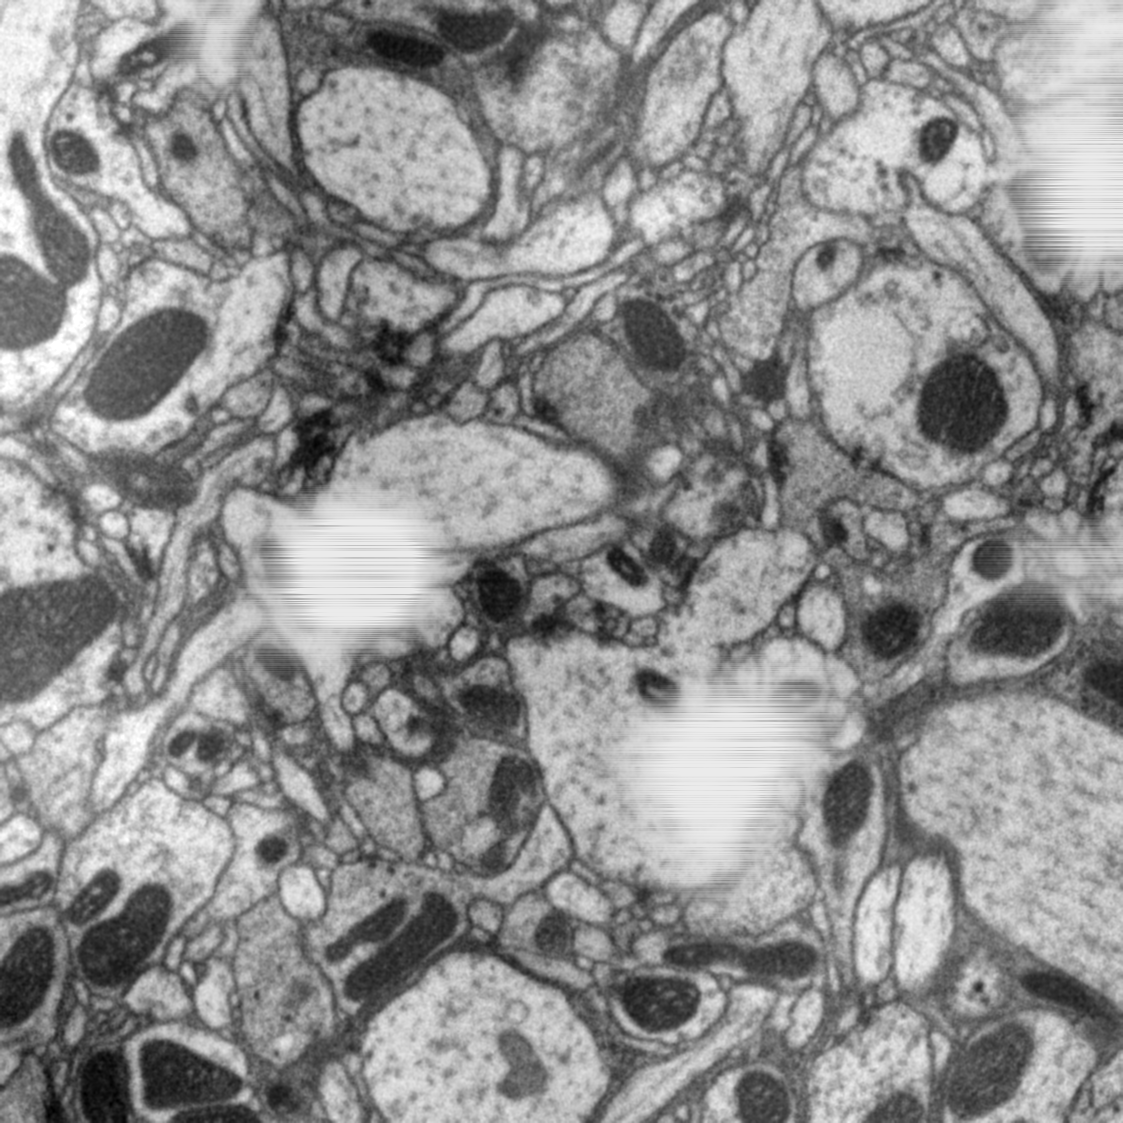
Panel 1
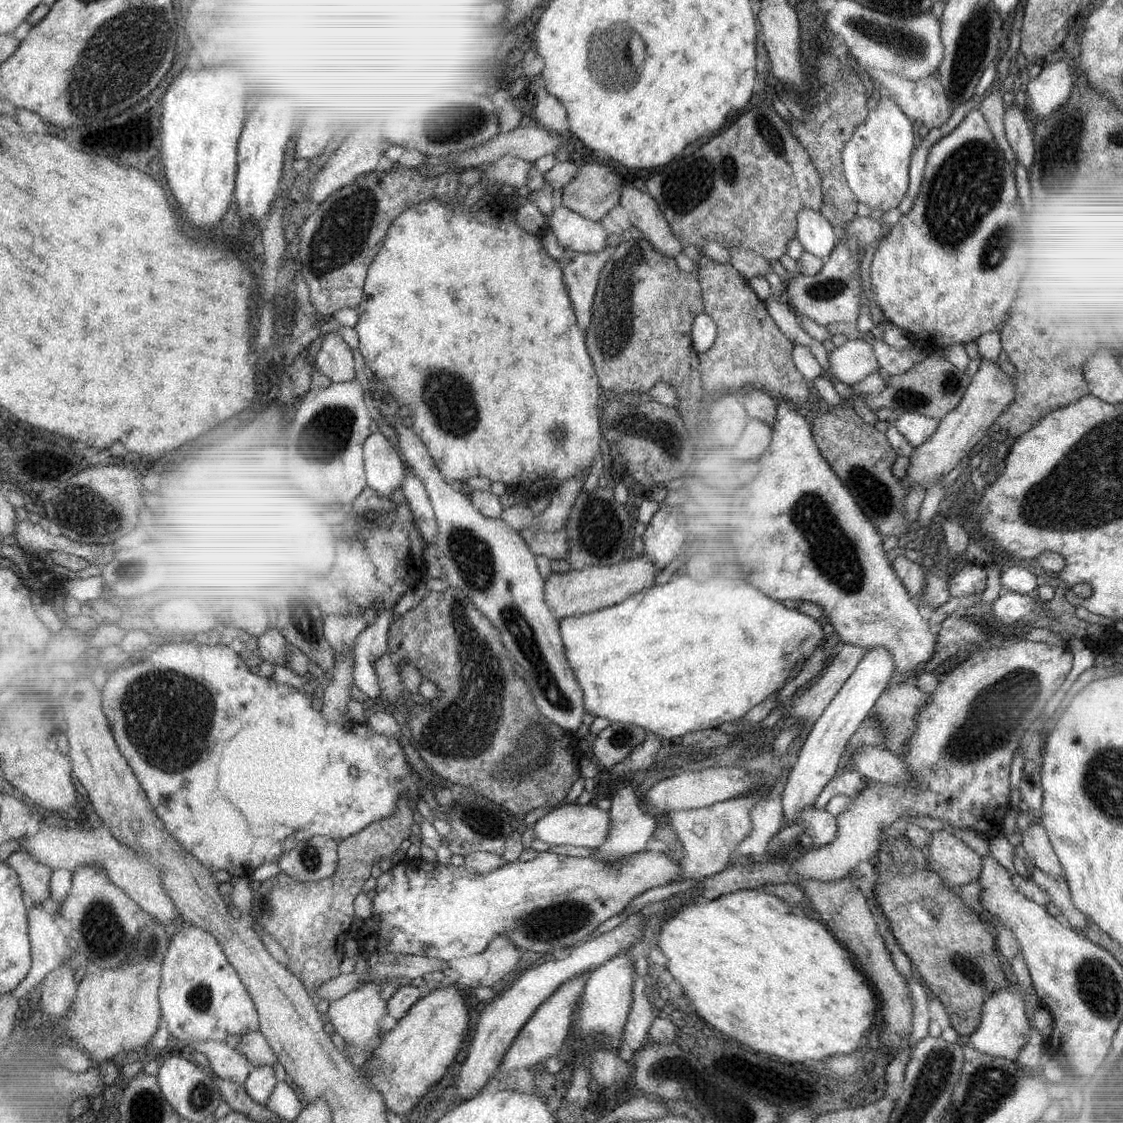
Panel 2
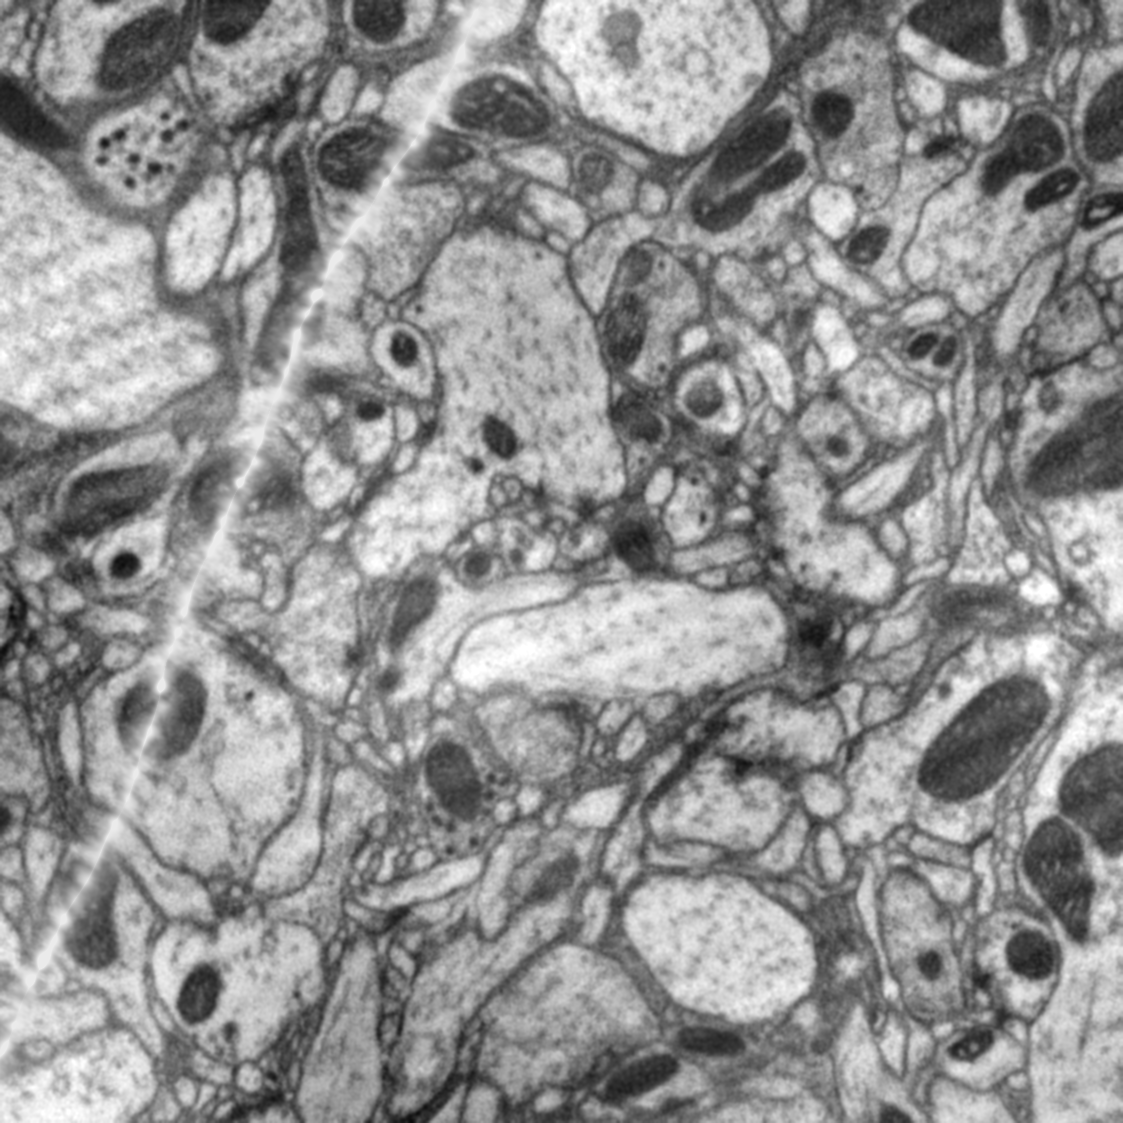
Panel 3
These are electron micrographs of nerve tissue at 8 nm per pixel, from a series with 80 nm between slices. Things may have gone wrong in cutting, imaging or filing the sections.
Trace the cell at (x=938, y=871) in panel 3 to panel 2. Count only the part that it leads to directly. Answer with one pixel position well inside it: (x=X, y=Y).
(x=1086, y=991)

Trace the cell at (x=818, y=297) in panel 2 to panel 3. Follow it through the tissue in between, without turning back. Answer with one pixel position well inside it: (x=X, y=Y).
(x=876, y=244)

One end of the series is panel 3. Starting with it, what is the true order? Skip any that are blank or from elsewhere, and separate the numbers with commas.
3, 1, 2

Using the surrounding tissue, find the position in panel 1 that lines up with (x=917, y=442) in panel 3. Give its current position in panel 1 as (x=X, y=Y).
(x=205, y=655)

